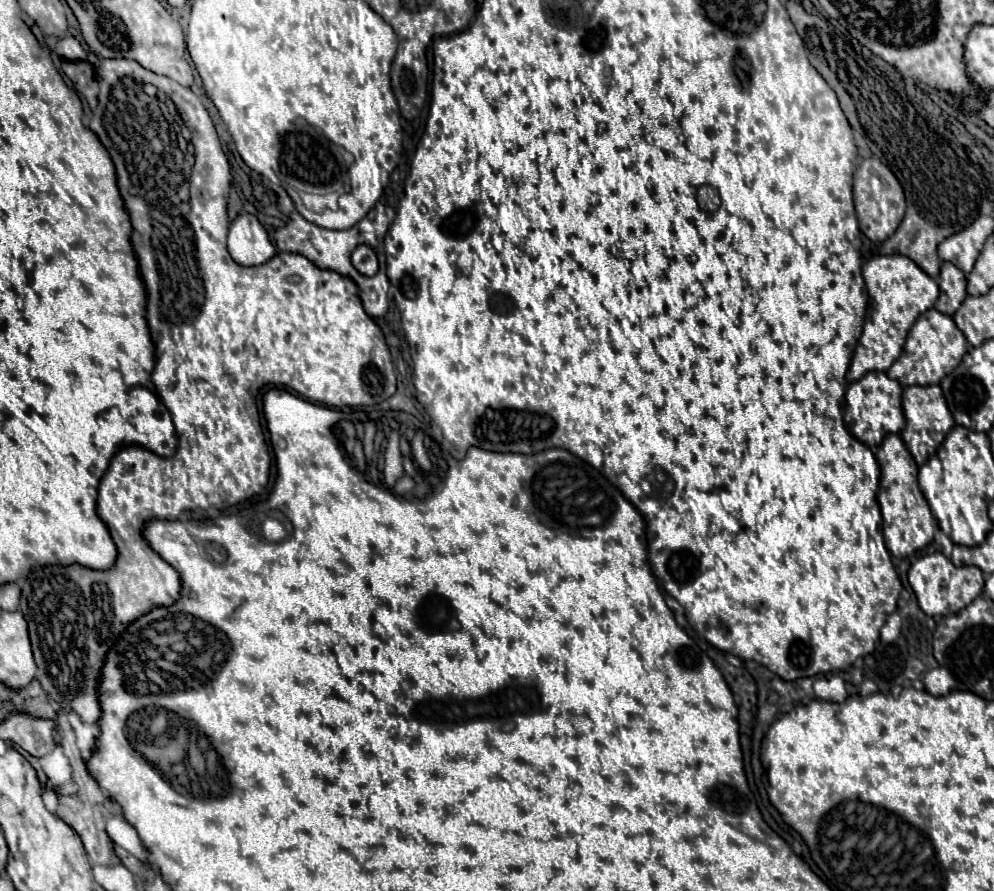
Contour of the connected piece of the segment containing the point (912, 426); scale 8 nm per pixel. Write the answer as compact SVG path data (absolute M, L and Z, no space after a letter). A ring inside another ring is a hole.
M938 385L906 387L904 395L902 395L902 407L904 407L904 415L906 415L906 427L900 433L900 437L904 439L908 451L916 459L916 463L924 465L924 461L928 461L928 457L932 457L932 453L936 453L936 449L940 449L944 437L956 425L954 417L948 411L948 405L944 401L942 389Z

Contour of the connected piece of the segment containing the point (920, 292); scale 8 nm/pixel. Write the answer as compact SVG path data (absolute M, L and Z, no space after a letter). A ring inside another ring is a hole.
M904 255L874 257L864 265L862 271L866 289L870 293L870 311L864 323L862 337L858 339L850 369L846 373L848 383L858 381L864 373L870 371L888 371L896 357L902 353L906 335L918 319L918 315L932 309L940 295L938 283Z

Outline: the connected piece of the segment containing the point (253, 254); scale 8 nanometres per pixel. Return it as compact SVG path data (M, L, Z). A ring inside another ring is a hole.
M242 213L232 219L228 231L228 251L240 265L262 265L276 255L266 229L252 213Z

